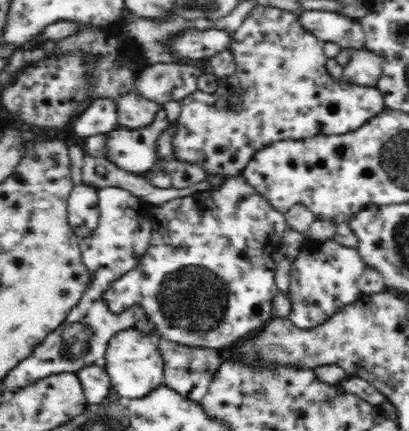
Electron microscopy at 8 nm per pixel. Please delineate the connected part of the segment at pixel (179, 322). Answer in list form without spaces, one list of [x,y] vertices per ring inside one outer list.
[[[243,175],[226,179],[220,190],[214,190],[214,192],[212,192],[212,200],[204,200],[204,191],[198,191],[190,196],[170,199],[163,205],[152,206],[150,213],[155,225],[150,246],[148,246],[146,254],[140,258],[140,262],[135,269],[117,278],[104,293],[104,300],[112,312],[118,313],[128,307],[140,305],[140,307],[144,309],[146,319],[154,323],[153,333],[157,339],[164,337],[164,339],[180,343],[180,345],[216,350],[218,350],[218,348],[220,348],[220,350],[226,350],[230,348],[236,340],[249,338],[258,332],[268,320],[271,320],[273,317],[271,313],[273,298],[280,293],[274,283],[274,272],[276,272],[277,264],[285,258],[283,236],[286,232],[287,224],[285,216],[282,216],[280,211],[274,209],[274,207],[268,203],[268,200],[256,192],[256,189],[254,189],[250,183],[246,184]]]

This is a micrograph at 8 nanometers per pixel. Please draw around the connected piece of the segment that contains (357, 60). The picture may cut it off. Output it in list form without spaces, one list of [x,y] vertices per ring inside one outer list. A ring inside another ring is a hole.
[[[366,48],[352,49],[349,62],[343,66],[342,79],[353,85],[376,87],[381,77],[383,60]]]

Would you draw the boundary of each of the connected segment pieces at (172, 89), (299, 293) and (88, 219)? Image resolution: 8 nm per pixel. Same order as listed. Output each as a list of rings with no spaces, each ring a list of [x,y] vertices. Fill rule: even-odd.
[[[188,64],[150,65],[134,82],[134,93],[154,103],[182,102],[197,92],[198,77],[204,72]]]
[[[331,239],[311,240],[301,247],[298,258],[291,267],[288,291],[288,297],[291,298],[291,310],[288,312],[288,318],[298,328],[314,328],[326,322],[344,306],[362,298],[357,282],[367,265],[357,249],[346,248]]]
[[[86,184],[75,185],[67,200],[68,220],[79,239],[92,234],[99,220],[97,189]]]

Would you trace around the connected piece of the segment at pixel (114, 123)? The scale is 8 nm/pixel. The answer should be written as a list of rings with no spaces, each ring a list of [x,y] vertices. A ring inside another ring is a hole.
[[[113,98],[93,99],[79,115],[72,124],[78,136],[88,138],[120,128],[117,102]]]

